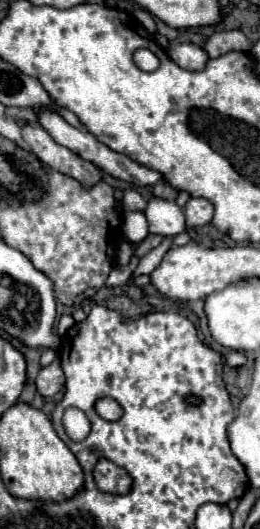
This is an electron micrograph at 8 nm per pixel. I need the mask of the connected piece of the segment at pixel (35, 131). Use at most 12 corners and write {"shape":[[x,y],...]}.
{"shape":[[22,127],[30,151],[48,167],[98,183],[100,171],[58,145],[42,127]]}

